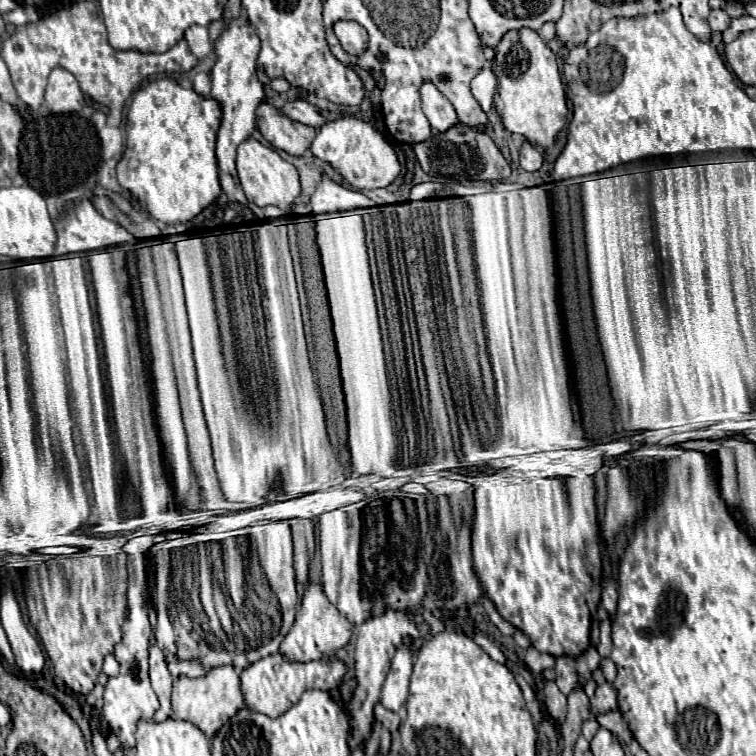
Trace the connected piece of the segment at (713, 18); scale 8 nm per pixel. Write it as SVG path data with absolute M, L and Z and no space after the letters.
M713 9L709 13L709 25L713 31L725 31L731 23L731 17L723 9Z

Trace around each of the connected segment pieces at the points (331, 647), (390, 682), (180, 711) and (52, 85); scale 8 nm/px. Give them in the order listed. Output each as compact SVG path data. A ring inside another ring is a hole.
M309 583L307 591L303 595L303 609L297 613L295 623L287 637L283 639L279 651L285 661L295 663L307 663L323 657L333 657L337 649L345 647L351 639L351 623L331 605L323 593L323 587L319 583Z
M399 645L391 663L391 671L387 673L387 679L383 683L383 693L381 693L383 707L391 711L399 711L401 705L407 701L411 667L413 667L411 649L407 645Z
M215 667L209 671L209 675L199 677L199 679L179 677L173 683L171 707L173 707L175 719L183 719L183 721L193 723L209 739L213 739L215 733L221 729L221 725L225 725L239 709L245 707L243 695L241 695L241 685L239 685L239 675L235 673L233 667Z
M55 67L49 75L45 103L53 113L73 113L85 103L77 79L63 67Z

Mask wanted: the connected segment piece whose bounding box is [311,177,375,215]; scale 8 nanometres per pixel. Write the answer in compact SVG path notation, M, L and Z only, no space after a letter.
M323 177L315 193L311 195L311 211L317 213L333 213L333 211L347 211L347 209L359 209L359 207L373 207L375 203L359 193L345 189L331 181L329 177Z

